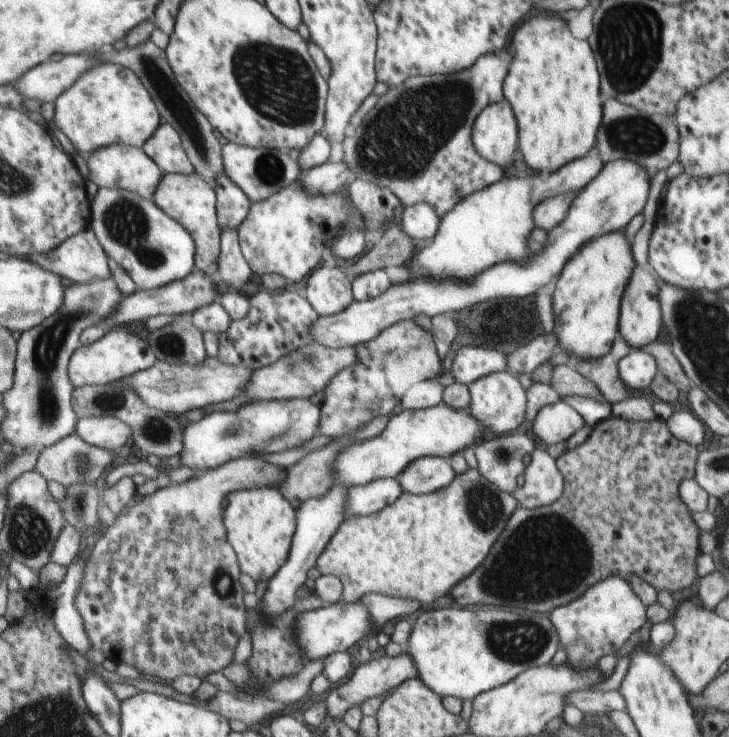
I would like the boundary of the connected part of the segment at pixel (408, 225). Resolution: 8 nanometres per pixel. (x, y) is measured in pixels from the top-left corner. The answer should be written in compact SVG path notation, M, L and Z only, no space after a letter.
M428 203L405 207L401 218L403 231L424 246L437 233L441 218Z

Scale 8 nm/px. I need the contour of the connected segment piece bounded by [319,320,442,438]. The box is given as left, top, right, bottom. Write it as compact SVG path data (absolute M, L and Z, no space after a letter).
M413 320L390 325L372 340L357 345L355 353L357 361L337 372L323 390L320 435L338 438L352 435L376 417L390 417L399 410L402 397L411 386L442 374L434 337Z

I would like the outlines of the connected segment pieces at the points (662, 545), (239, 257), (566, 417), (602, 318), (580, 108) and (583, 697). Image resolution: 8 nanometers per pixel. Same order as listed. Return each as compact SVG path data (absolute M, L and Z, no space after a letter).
M612 416L607 419L598 421L592 427L590 436L580 446L568 449L564 454L557 458L558 470L563 474L564 490L562 496L545 507L535 509L525 509L518 507L508 519L501 535L494 541L493 547L490 549L486 558L468 575L465 579L457 582L449 590L449 598L458 604L458 606L492 606L492 607L512 607L515 609L526 609L527 611L549 614L554 609L564 606L586 592L587 588L595 585L597 582L604 580L610 575L620 575L629 583L631 574L638 574L645 581L648 581L657 591L668 590L670 593L676 590L688 588L694 584L696 578L700 578L696 574L695 558L700 548L698 545L699 528L690 517L690 510L679 497L679 484L684 479L690 479L695 473L695 464L698 450L694 445L678 440L667 427L666 421L662 419L654 419L652 422L645 421L634 422L625 421L621 418Z
M224 230L221 234L221 245L218 265L219 280L225 285L226 291L242 292L246 282L252 276L249 262L242 254L237 230Z
M564 401L543 406L531 422L528 432L539 445L560 444L585 425L585 420Z
M612 231L604 236L589 240L583 244L574 256L566 262L560 280L556 282L554 290L554 314L556 314L556 328L554 334L560 348L572 352L571 359L597 359L603 357L610 349L613 340L618 336L619 308L626 285L629 283L636 262L632 257L632 247L629 238L622 231Z
M538 14L526 20L512 36L514 54L503 82L504 100L511 106L519 124L518 146L523 160L542 175L557 171L565 164L592 153L596 134L601 127L603 108L600 106L600 76L596 70L591 46L584 39L572 36L568 16Z
M617 690L613 691L578 691L571 693L567 697L566 705L574 705L580 709L584 715L590 716L596 712L599 714L606 713L612 708L616 710L625 710L622 693Z

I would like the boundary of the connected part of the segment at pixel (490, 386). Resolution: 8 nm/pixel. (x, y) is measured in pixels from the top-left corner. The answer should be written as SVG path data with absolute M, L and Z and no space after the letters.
M506 370L487 374L468 387L471 394L468 412L481 422L488 435L501 436L508 434L510 430L524 428L527 390L512 372Z

